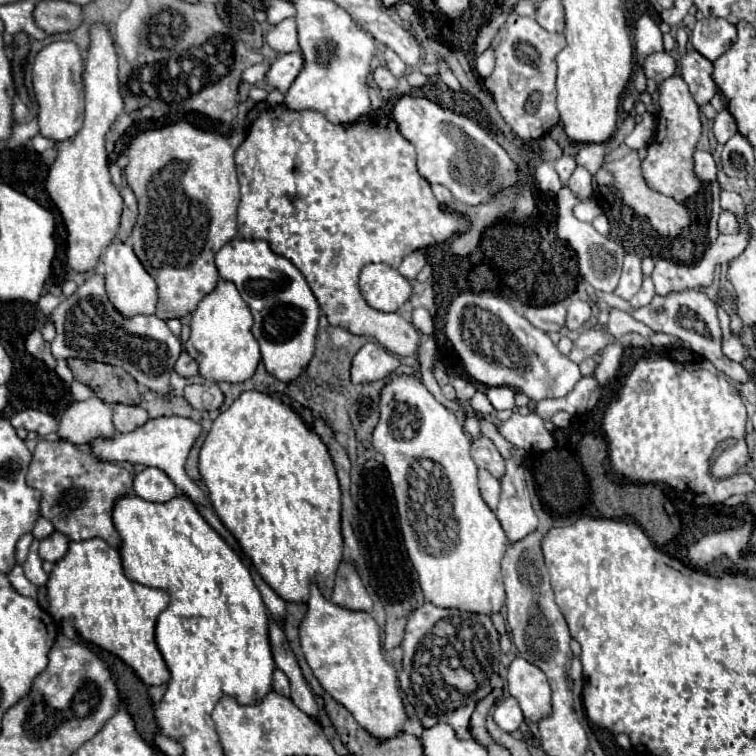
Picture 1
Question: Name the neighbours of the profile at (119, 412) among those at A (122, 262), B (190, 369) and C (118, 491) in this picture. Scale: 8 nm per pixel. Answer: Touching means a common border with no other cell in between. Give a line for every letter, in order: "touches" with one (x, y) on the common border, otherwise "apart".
A: apart
B: apart
C: apart

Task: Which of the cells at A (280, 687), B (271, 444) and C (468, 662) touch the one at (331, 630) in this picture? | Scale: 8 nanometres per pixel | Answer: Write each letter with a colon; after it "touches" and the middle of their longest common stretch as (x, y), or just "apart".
A: apart
B: touches (319, 590)
C: touches (397, 678)

